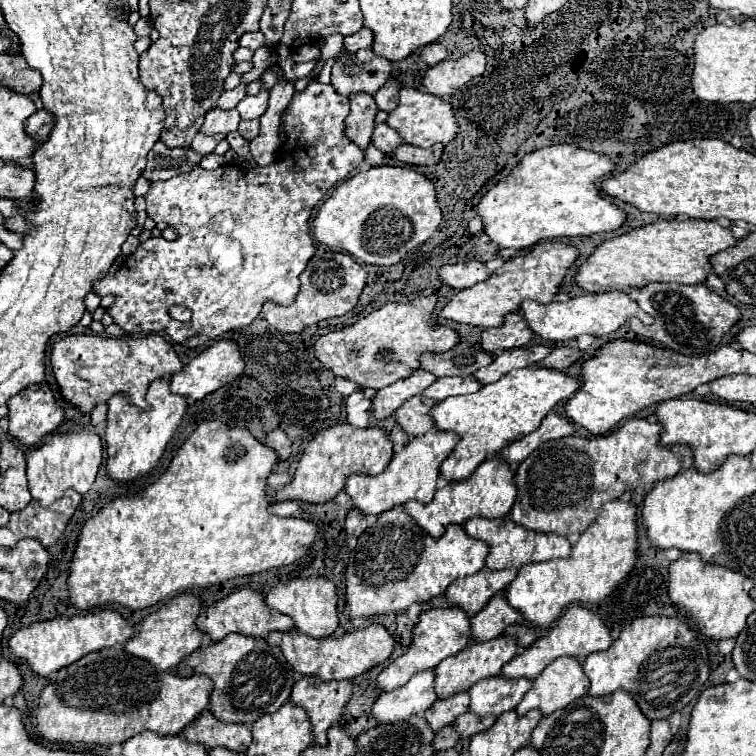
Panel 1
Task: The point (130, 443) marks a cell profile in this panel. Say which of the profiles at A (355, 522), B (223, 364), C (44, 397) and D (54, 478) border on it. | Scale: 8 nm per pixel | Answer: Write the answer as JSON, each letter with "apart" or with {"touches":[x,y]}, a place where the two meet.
{"A":"apart","B":{"touches":[175,393]},"C":"apart","D":{"touches":[103,452]}}

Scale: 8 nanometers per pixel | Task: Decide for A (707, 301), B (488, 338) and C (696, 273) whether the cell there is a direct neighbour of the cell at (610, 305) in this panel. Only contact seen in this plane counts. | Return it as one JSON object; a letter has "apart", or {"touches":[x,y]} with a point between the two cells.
{"A":{"touches":[645,312]},"B":{"touches":[528,325]},"C":{"touches":[605,291]}}

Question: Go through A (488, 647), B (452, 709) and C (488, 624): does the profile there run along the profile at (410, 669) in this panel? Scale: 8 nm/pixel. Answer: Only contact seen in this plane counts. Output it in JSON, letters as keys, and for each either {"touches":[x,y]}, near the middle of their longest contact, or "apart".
{"A":{"touches":[453,655]},"B":"apart","C":{"touches":[470,628]}}

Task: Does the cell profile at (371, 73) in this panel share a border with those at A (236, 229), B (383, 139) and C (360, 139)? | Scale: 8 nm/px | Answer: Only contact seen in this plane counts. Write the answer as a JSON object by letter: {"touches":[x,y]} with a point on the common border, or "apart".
{"A":{"touches":[338,92]},"B":"apart","C":{"touches":[360,93]}}

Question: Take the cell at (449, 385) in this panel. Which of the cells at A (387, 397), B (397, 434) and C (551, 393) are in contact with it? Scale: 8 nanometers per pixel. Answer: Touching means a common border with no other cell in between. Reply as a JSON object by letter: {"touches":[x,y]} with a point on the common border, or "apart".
{"A":{"touches":[429,386]},"B":"apart","C":{"touches":[461,394]}}

